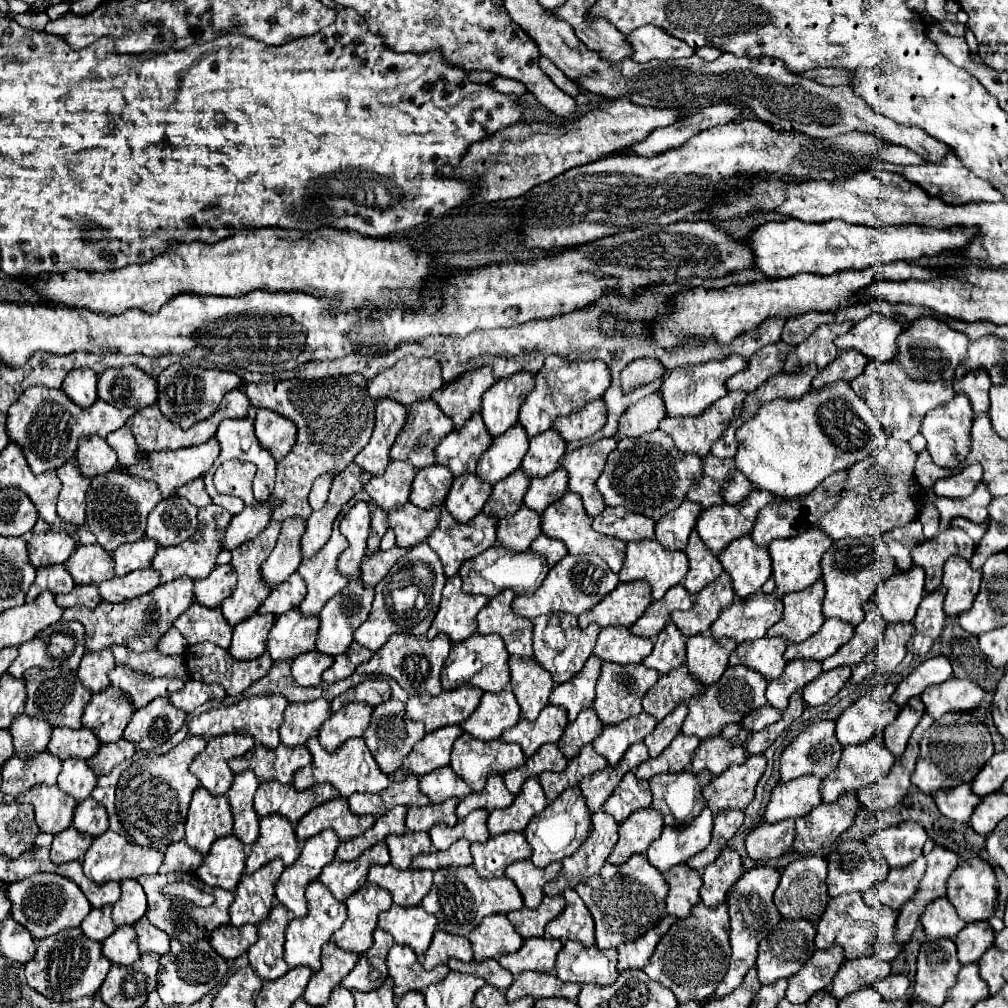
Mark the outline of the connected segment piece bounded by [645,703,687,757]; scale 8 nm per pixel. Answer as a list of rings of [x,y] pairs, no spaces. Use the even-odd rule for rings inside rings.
[[[681,703],[673,713],[669,713],[663,721],[657,723],[655,731],[651,735],[647,735],[645,745],[649,749],[649,757],[659,757],[661,751],[681,733],[681,723],[687,715],[687,705]]]

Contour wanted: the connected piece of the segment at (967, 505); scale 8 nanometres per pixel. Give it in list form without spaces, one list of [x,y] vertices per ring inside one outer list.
[[[983,481],[975,487],[975,491],[969,497],[948,498],[940,497],[939,499],[931,487],[923,489],[923,497],[921,497],[921,505],[933,503],[939,511],[941,529],[949,529],[951,520],[955,517],[965,517],[973,523],[983,523],[989,515],[989,503],[991,503],[991,493],[987,491],[987,487],[983,487]]]

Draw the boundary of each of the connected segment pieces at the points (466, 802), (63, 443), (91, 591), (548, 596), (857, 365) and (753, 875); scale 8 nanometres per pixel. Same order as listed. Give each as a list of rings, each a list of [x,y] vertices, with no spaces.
[[[489,775],[487,777],[487,785],[483,791],[479,793],[471,793],[467,797],[463,797],[455,809],[457,817],[463,819],[467,813],[471,813],[473,809],[503,809],[509,807],[513,803],[513,795],[507,791],[503,777],[501,775]]]
[[[31,387],[9,407],[7,435],[21,447],[31,471],[45,473],[59,469],[67,459],[71,459],[81,439],[91,435],[105,437],[111,431],[123,427],[133,413],[135,409],[117,409],[101,399],[97,399],[89,409],[81,409],[61,389]]]
[[[75,585],[75,589],[67,595],[55,595],[55,601],[59,603],[59,607],[69,609],[69,607],[97,607],[101,603],[101,597],[97,593],[97,585]]]
[[[565,555],[557,565],[553,565],[545,577],[545,583],[531,597],[515,597],[513,611],[519,617],[535,619],[549,613],[571,613],[579,617],[581,613],[593,609],[597,603],[609,595],[615,585],[619,585],[617,573],[613,573],[599,555]]]
[[[855,349],[851,351],[843,351],[837,355],[837,359],[833,363],[829,363],[825,369],[821,369],[817,373],[817,377],[813,379],[813,389],[819,391],[829,383],[835,381],[853,381],[855,377],[859,377],[863,373],[867,365],[867,357]]]
[[[759,865],[759,867],[753,867],[753,869],[745,871],[741,875],[741,879],[729,889],[729,893],[727,893],[727,905],[729,905],[729,917],[731,917],[729,941],[731,941],[733,955],[731,955],[731,965],[729,965],[729,971],[727,971],[725,979],[721,981],[721,985],[717,987],[715,995],[711,995],[709,1001],[725,997],[731,991],[735,991],[735,987],[739,987],[745,973],[755,965],[761,931],[763,931],[763,937],[765,937],[767,927],[777,925],[781,921],[781,915],[779,915],[777,907],[773,905],[773,893],[775,893],[777,885],[779,885],[779,871],[769,867],[769,865]]]

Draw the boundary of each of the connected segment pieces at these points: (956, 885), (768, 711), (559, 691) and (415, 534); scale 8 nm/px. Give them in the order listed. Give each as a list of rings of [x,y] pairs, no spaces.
[[[979,857],[961,861],[947,883],[947,897],[965,923],[987,921],[995,913],[997,901],[993,867]]]
[[[763,705],[763,707],[751,711],[751,713],[745,717],[745,719],[741,721],[741,727],[747,729],[747,731],[751,731],[751,733],[755,733],[755,731],[761,731],[763,727],[769,727],[771,723],[775,723],[775,721],[779,721],[779,719],[781,719],[781,713],[779,713],[775,707]]]
[[[591,655],[585,663],[585,667],[567,683],[561,683],[553,689],[549,703],[561,705],[567,709],[569,721],[573,721],[583,709],[593,705],[595,697],[595,683],[601,673],[601,659]]]
[[[405,503],[403,509],[389,511],[389,525],[397,535],[397,547],[411,549],[423,543],[439,523],[441,509],[419,509],[413,503]]]

